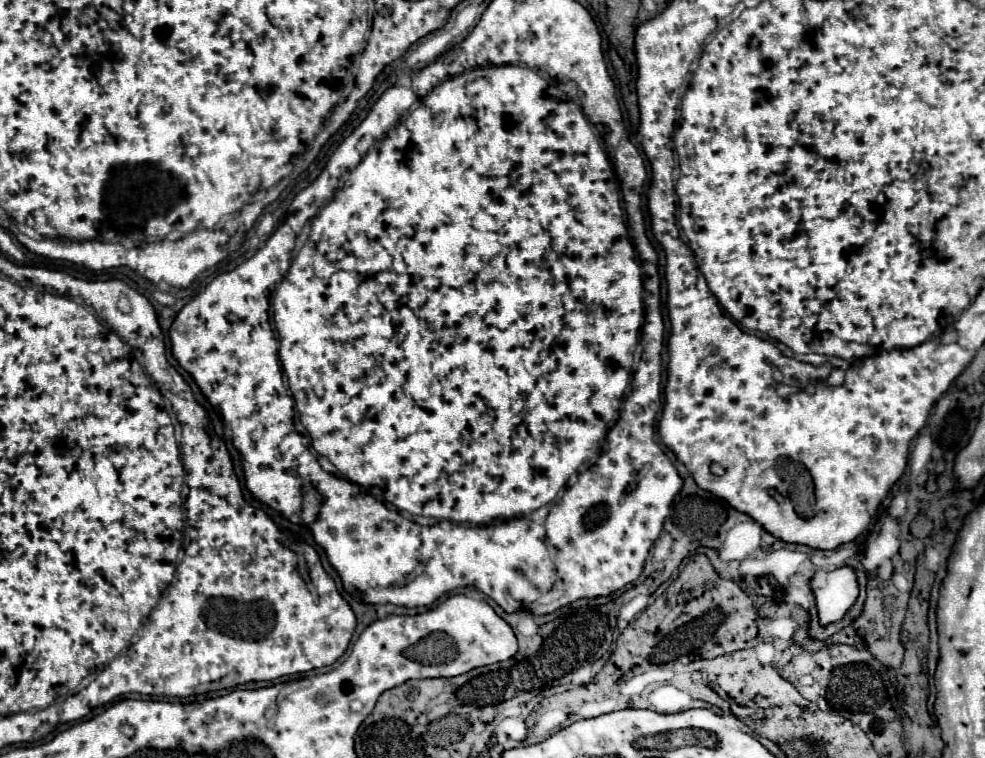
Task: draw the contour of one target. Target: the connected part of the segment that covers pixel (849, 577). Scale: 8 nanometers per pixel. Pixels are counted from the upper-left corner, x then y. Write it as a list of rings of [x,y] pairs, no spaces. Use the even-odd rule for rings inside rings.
[[[841,567],[829,573],[827,585],[823,589],[815,589],[821,625],[829,625],[833,621],[843,619],[843,615],[855,603],[857,595],[859,595],[857,579],[851,567]]]

